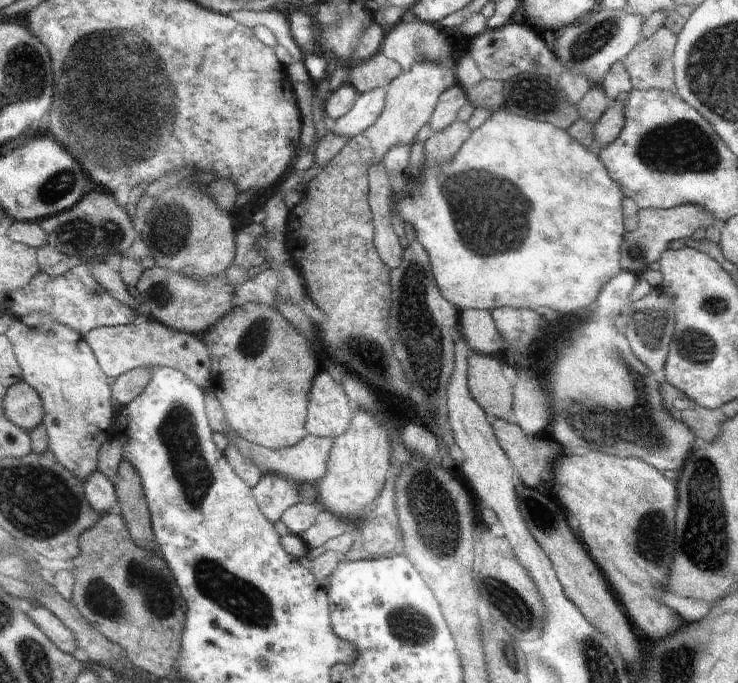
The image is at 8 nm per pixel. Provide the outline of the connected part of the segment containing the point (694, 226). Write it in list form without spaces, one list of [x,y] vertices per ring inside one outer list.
[[[684,204],[671,209],[649,208],[639,210],[639,225],[636,230],[624,233],[624,240],[620,246],[620,266],[622,271],[630,271],[637,276],[649,268],[649,264],[658,262],[666,246],[674,240],[690,238],[699,228],[716,227],[721,222],[716,221],[704,208],[696,204]]]

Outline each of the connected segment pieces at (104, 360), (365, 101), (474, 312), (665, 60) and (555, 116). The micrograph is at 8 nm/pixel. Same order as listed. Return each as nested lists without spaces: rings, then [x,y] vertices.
[[[149,316],[129,325],[96,327],[87,332],[83,339],[95,353],[96,360],[107,377],[118,378],[127,371],[140,368],[140,366],[160,365],[180,370],[203,391],[210,389],[209,368],[212,360],[210,360],[208,346],[199,336],[172,330]]]
[[[386,87],[372,88],[366,93],[359,93],[350,112],[335,120],[336,122],[332,124],[329,132],[351,139],[360,132],[364,132],[366,128],[370,128],[378,120],[384,110],[385,102]]]
[[[486,309],[459,310],[460,337],[474,352],[486,355],[500,354],[504,338]]]
[[[662,26],[648,38],[638,41],[622,61],[630,76],[632,89],[664,90],[677,94],[673,66],[677,40],[676,34]]]
[[[518,74],[512,80],[508,80],[508,84],[504,84],[504,94],[506,94],[504,108],[508,112],[543,123],[553,124],[556,128],[564,131],[567,131],[580,118],[577,105],[568,102],[566,94],[556,84],[556,80],[550,82],[548,78],[540,78],[540,76],[534,76],[534,74]]]

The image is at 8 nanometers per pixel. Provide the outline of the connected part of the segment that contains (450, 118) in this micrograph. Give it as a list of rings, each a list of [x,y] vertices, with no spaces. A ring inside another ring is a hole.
[[[458,84],[448,87],[439,96],[434,112],[429,118],[431,132],[440,132],[456,121],[460,108],[467,102],[467,94],[463,87]]]

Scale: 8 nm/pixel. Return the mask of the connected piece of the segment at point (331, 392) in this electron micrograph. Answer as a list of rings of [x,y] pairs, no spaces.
[[[320,372],[314,376],[310,391],[306,432],[326,438],[340,436],[348,429],[353,409],[344,390],[326,372]]]

